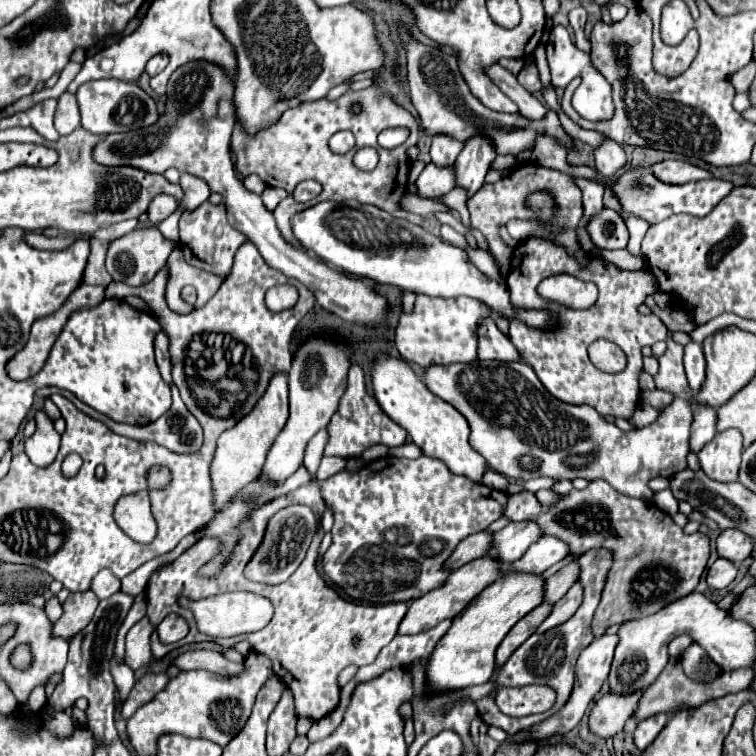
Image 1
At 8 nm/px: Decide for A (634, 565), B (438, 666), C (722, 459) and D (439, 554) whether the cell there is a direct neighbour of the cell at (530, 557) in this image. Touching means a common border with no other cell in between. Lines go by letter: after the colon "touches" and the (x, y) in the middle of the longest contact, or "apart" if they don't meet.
A: touches (559, 539)
B: touches (521, 572)
C: apart
D: apart

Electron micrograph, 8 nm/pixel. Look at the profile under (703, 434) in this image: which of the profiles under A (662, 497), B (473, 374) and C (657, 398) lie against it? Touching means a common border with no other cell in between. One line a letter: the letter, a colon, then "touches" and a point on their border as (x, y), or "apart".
A: apart
B: touches (690, 429)
C: apart

